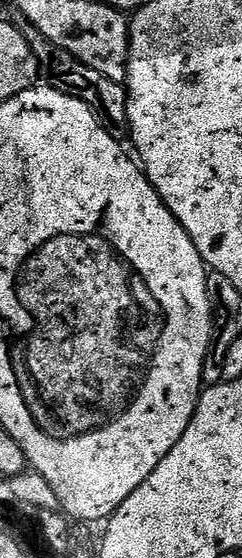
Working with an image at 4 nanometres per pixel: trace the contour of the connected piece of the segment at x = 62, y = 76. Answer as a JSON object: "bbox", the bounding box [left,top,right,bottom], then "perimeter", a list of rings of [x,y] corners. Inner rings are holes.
{"bbox":[21,23,128,141],"perimeter":[[[28,23],[21,25],[22,33],[27,42],[32,46],[32,54],[38,59],[38,70],[45,87],[60,90],[60,94],[68,94],[72,98],[80,98],[84,106],[92,110],[92,114],[112,134],[117,140],[125,141],[128,136],[128,125],[126,123],[126,89],[121,84],[110,81],[99,71],[94,70],[91,66],[86,66],[84,62],[78,61],[64,49],[60,49],[45,40],[36,30]]]}

